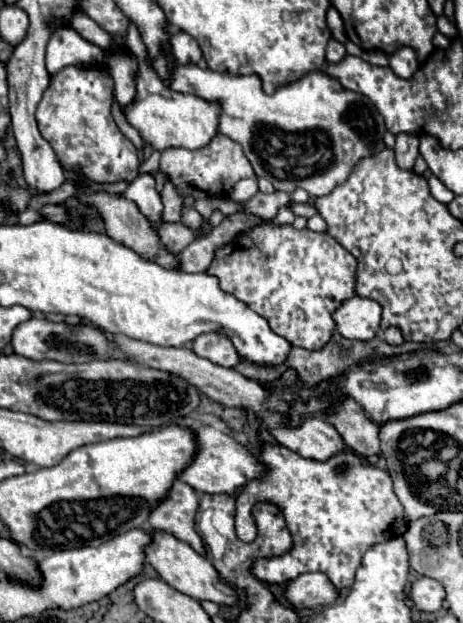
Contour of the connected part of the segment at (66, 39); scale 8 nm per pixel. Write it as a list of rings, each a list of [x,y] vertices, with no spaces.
[[[59,26],[47,42],[47,70],[59,72],[65,66],[103,66],[105,52],[83,40],[73,28]]]

